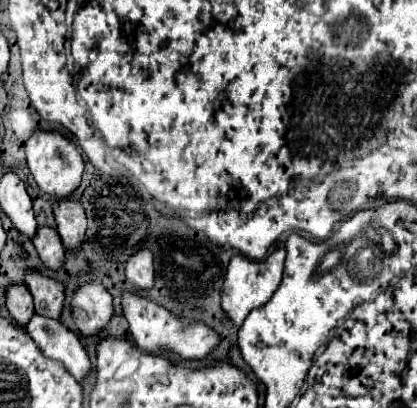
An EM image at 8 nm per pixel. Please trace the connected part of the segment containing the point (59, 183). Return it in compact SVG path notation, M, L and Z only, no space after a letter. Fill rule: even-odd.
M42 128L34 130L34 134L26 142L26 160L40 190L52 194L54 198L68 198L80 184L84 170L82 154L78 152L76 144L58 130L42 130Z

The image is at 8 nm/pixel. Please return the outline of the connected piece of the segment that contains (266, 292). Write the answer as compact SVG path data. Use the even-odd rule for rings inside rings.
M276 248L264 260L250 260L240 254L232 256L232 260L228 264L224 286L222 286L222 308L236 326L240 326L244 322L244 318L248 316L250 310L264 306L264 302L268 302L268 298L276 292L276 288L280 286L280 280L282 280L284 258L286 258L284 248Z

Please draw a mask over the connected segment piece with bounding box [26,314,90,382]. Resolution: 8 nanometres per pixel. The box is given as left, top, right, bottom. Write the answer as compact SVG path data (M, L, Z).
M34 314L26 324L26 332L44 352L44 356L64 362L64 366L78 382L86 378L86 374L90 372L88 354L78 336L68 330L60 320Z

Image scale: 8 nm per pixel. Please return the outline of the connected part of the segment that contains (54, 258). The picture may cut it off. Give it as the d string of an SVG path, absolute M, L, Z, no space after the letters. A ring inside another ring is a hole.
M38 226L34 238L32 238L38 254L40 254L40 260L52 268L52 270L58 270L62 264L64 264L64 246L62 246L62 240L60 240L60 234L56 232L56 228L50 228L50 226Z

